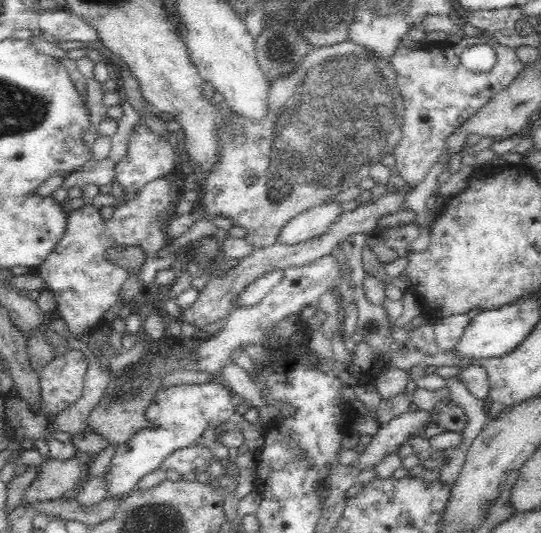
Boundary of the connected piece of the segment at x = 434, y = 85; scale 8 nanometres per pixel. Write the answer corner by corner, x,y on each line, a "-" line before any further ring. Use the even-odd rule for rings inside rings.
463,36
444,43
422,41
414,48
400,46
390,62
397,72
399,93
407,106
403,114
403,140
396,146
394,157
400,176
412,188
423,182
430,168
446,150
447,138
495,94
505,90
523,70
515,49
503,47
495,39
481,36
-
476,44
487,44
496,53
495,65
488,72
473,73
461,65
460,54

